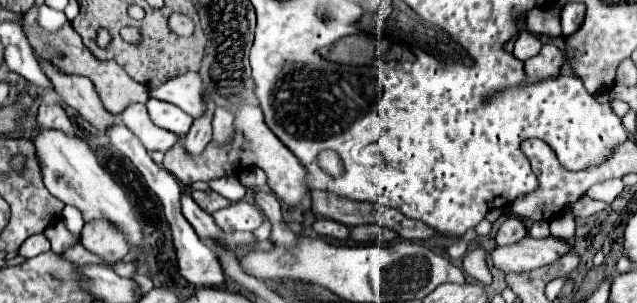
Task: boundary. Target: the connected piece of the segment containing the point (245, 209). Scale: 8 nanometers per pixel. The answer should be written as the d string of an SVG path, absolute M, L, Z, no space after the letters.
M241 199L221 211L215 211L213 219L223 231L233 233L233 231L255 231L263 223L265 215L261 213L261 209L257 209L255 203L247 203L245 199Z

